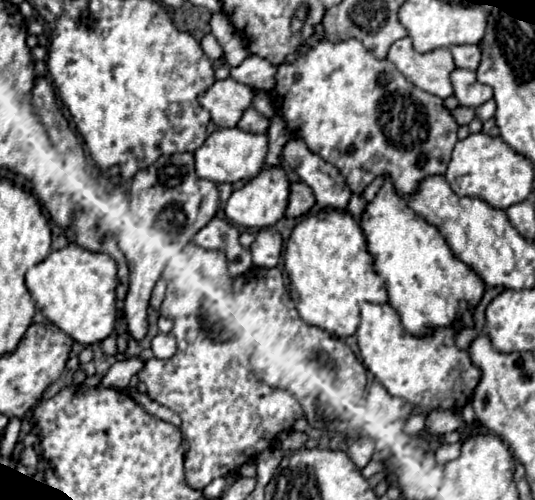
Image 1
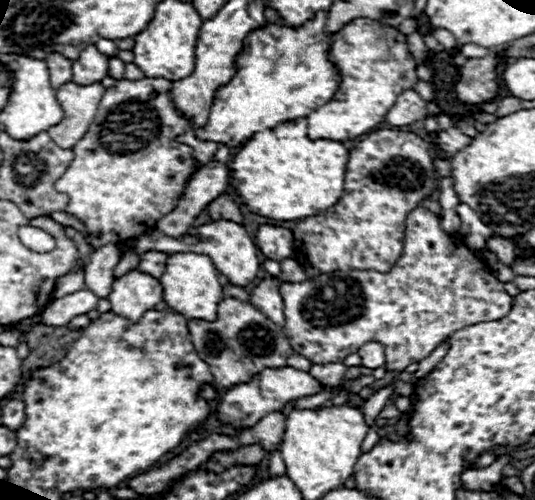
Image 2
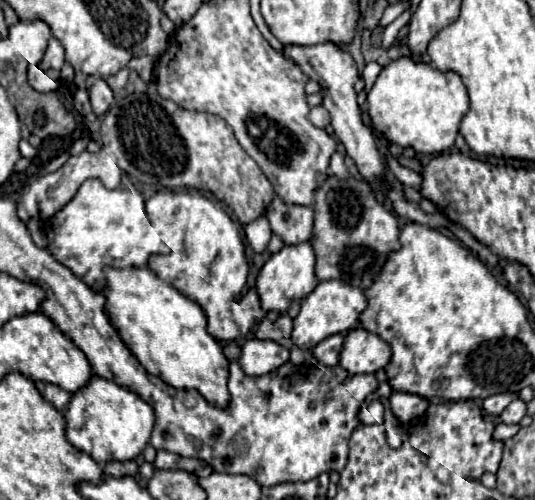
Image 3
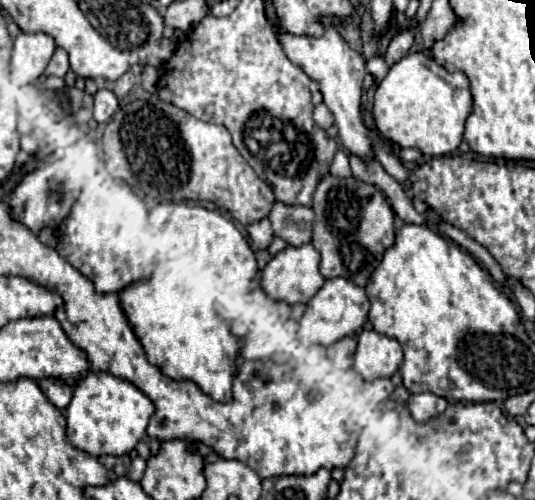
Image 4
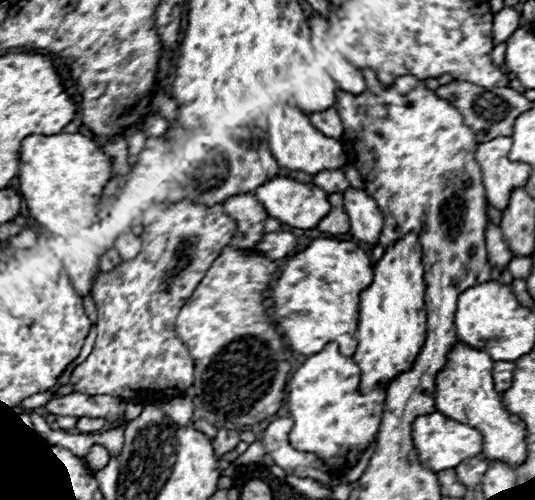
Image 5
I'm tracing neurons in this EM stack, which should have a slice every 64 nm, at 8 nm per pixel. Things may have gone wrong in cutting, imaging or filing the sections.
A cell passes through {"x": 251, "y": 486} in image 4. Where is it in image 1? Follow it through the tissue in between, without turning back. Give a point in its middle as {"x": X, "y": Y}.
{"x": 429, "y": 72}

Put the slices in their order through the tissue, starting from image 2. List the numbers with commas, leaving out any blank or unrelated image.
2, 1, 5, 3, 4

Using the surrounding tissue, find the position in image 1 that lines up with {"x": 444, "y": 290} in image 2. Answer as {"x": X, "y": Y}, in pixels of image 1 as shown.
{"x": 222, "y": 417}

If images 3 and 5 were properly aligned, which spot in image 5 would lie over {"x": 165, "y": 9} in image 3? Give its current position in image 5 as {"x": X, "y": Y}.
{"x": 122, "y": 425}

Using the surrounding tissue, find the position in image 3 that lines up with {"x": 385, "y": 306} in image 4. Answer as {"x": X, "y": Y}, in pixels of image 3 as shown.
{"x": 382, "y": 306}

